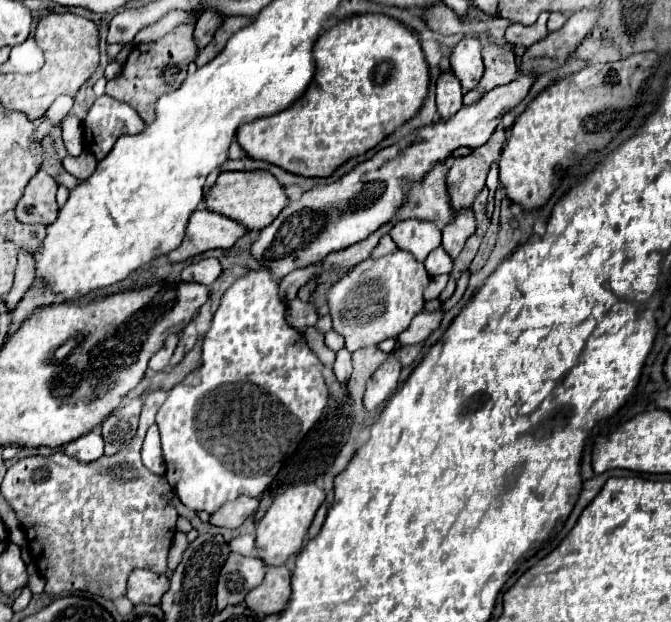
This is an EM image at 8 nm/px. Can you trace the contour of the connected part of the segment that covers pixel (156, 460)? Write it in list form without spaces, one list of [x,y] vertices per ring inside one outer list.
[[[150,426],[148,434],[144,438],[144,448],[142,448],[142,462],[144,466],[154,472],[154,474],[164,474],[164,458],[162,458],[162,448],[160,448],[160,436],[158,436],[158,426]]]

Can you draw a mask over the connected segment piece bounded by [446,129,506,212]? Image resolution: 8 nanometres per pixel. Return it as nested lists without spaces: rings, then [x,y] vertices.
[[[496,129],[488,142],[480,148],[474,148],[472,154],[464,158],[456,158],[452,168],[448,170],[448,196],[450,206],[460,212],[460,208],[470,208],[486,186],[486,176],[490,166],[502,154],[506,142],[505,130]]]

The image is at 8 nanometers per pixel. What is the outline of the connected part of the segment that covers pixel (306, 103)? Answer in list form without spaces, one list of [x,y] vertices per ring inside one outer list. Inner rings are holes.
[[[354,14],[322,32],[314,44],[314,64],[316,74],[312,82],[290,108],[238,126],[236,140],[250,158],[264,160],[298,176],[328,178],[350,158],[380,144],[390,134],[388,130],[410,120],[422,108],[430,84],[428,64],[418,36],[384,14]]]

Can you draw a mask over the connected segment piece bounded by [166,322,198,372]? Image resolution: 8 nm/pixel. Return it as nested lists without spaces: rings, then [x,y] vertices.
[[[190,322],[186,328],[184,328],[184,332],[180,334],[180,342],[178,342],[178,348],[176,348],[176,352],[174,352],[174,356],[172,356],[172,360],[170,360],[170,364],[166,366],[166,372],[170,372],[180,360],[182,360],[182,356],[186,356],[186,352],[190,352],[192,348],[194,348],[194,344],[198,342],[198,332],[196,332],[196,326],[194,326],[194,322]]]

